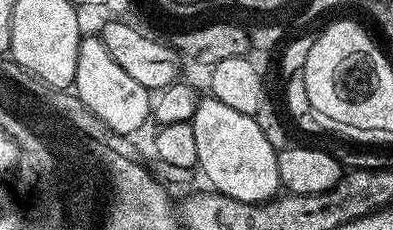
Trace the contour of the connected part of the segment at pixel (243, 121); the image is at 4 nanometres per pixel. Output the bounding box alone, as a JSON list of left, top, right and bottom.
[192,95,282,205]

